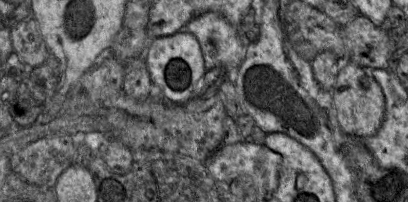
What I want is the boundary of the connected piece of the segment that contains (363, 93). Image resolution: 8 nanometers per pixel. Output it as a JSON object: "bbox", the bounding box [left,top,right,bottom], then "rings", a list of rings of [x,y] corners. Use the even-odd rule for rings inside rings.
{"bbox":[332,61,385,139],"rings":[[[349,61],[337,73],[332,96],[338,123],[346,134],[361,139],[377,133],[384,119],[385,97],[366,68]]]}

